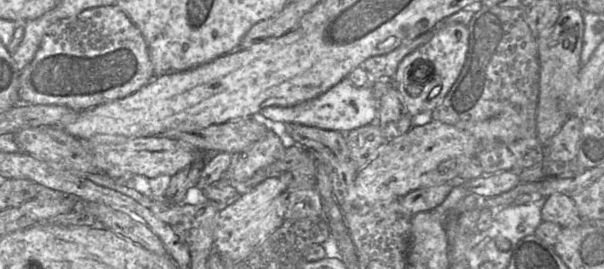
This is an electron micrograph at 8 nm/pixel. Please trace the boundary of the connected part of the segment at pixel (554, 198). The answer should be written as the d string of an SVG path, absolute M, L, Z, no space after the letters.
M555 193L546 198L541 209L542 221L554 222L562 228L583 224L576 206L567 193Z

